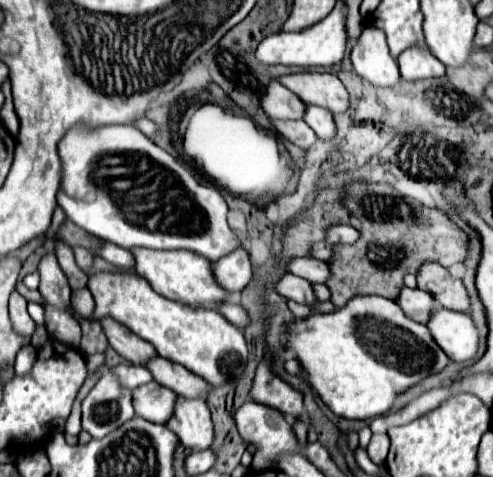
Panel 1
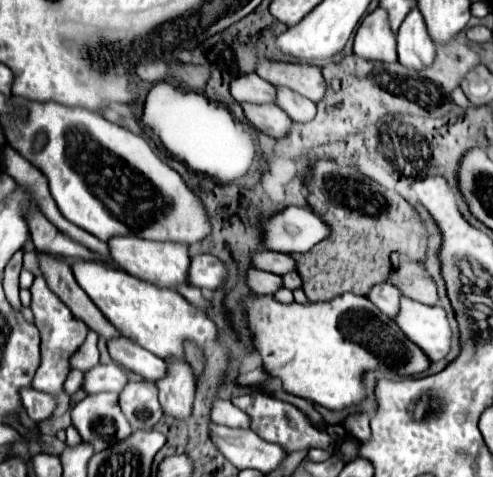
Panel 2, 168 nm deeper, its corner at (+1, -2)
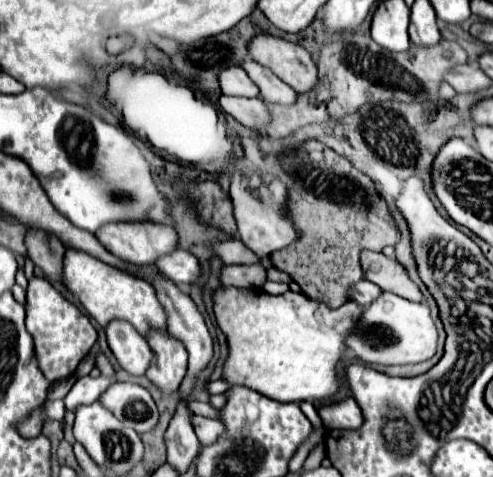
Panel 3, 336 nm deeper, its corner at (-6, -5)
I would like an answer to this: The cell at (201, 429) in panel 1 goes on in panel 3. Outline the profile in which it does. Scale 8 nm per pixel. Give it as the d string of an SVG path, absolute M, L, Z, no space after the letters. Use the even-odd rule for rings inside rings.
M155 331L147 343L153 351L153 359L145 377L163 393L177 391L187 373L187 349L179 339L171 339L167 331Z

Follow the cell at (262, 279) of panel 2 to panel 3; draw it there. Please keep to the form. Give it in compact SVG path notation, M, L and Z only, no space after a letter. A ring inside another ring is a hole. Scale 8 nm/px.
M261 263L253 265L223 265L219 281L223 287L255 287L259 289L265 283L265 267Z

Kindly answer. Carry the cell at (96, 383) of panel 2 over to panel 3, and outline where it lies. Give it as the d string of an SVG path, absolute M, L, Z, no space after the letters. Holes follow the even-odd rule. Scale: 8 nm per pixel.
M79 377L75 381L75 385L71 387L71 391L65 395L65 407L67 409L75 409L79 405L89 405L93 401L99 399L99 395L111 385L115 383L115 377Z

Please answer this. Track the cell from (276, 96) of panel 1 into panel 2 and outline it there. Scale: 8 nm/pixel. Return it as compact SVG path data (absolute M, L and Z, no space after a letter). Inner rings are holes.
M246 74L230 82L230 94L238 102L250 104L276 104L276 88L262 80L258 74Z

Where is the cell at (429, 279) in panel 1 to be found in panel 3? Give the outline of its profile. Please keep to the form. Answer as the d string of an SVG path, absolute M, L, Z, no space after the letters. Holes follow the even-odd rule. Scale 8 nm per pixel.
M363 251L361 267L363 267L363 279L381 287L381 291L395 293L409 301L423 299L419 287L407 277L407 271L395 259L385 257L383 253Z

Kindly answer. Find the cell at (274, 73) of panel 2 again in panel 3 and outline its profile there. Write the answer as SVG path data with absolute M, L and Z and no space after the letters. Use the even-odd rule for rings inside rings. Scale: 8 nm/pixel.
M259 33L255 35L255 39L251 39L249 43L249 55L269 67L281 81L285 81L289 87L293 87L297 93L301 91L311 91L317 83L317 67L309 55L309 51L297 43L291 43L291 41L285 41L281 37L273 37L273 35L265 35L265 33Z

